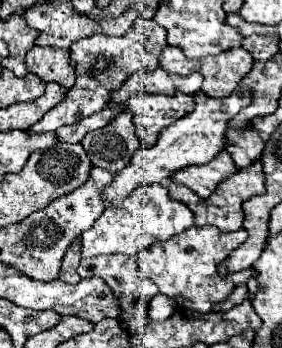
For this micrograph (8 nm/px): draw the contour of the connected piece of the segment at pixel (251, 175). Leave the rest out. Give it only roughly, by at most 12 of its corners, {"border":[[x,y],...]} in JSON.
{"border":[[259,160],[219,182],[201,200],[187,186],[169,182],[171,198],[187,204],[195,226],[223,232],[243,228],[241,204],[263,194]]}

